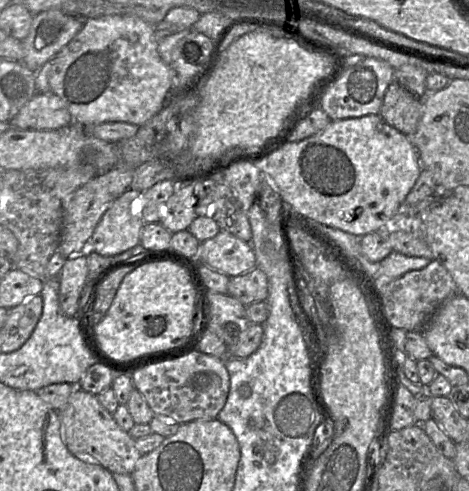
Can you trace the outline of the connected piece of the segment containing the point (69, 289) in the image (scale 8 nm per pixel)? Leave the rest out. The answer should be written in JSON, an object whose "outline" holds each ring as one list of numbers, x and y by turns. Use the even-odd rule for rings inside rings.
{"outline":[[85,254,67,257,58,275,59,304,61,311,68,317,79,312,79,298,88,279,88,266]]}

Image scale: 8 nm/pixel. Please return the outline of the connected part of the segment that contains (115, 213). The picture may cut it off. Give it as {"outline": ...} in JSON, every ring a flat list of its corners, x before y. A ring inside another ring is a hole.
{"outline":[[128,189,113,201,98,222,88,249,112,256,140,243,145,224,142,219,144,192]]}

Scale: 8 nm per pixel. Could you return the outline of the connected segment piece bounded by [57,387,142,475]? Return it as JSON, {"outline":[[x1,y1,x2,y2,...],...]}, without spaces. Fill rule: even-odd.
{"outline":[[76,387,64,407,57,411,63,441,73,455,89,463,99,463,112,474,131,475,142,455,135,446,135,440,117,424,96,395]]}

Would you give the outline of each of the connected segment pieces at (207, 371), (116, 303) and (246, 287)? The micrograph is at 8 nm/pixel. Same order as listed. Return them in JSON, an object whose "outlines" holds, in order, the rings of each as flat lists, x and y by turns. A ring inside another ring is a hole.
{"outlines":[[[195,348,175,358,141,368,131,377,134,387,156,415,169,416,178,423,217,418,230,388,230,377,224,360]],[[168,260,149,261,129,269,106,312,87,329,93,344,117,361,184,343,192,330,195,291,185,268]],[[255,267,242,275,229,277,227,294,244,306,265,301,268,297,267,276]]]}

